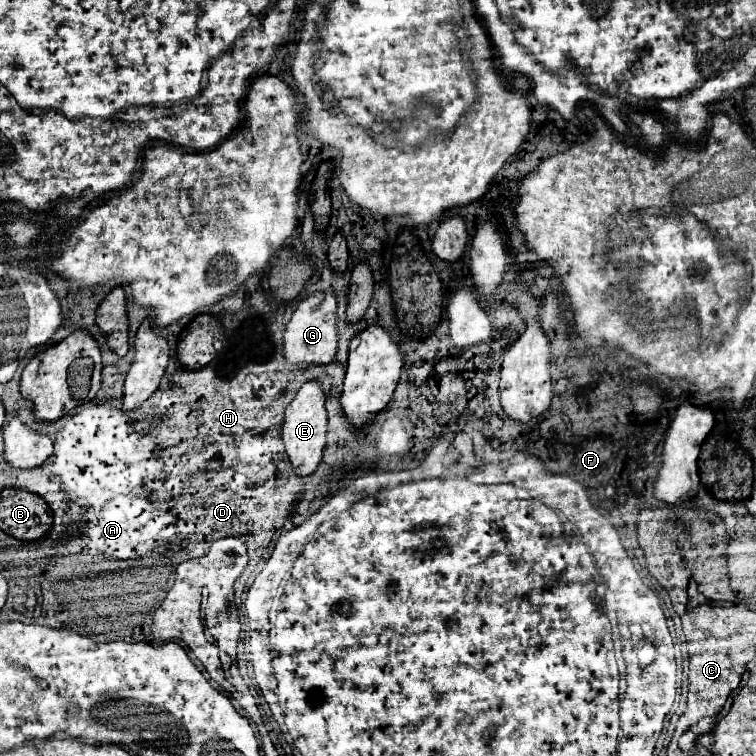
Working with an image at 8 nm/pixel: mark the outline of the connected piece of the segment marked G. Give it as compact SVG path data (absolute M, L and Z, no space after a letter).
M319 290L305 296L285 328L285 358L291 364L329 364L337 352L337 296L333 290Z

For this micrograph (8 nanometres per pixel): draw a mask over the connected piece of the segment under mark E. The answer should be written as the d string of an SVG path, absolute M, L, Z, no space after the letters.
M309 380L301 386L297 392L295 400L287 406L285 410L285 420L283 420L283 444L285 452L295 466L295 472L299 476L307 476L315 472L317 464L321 462L321 452L325 448L325 434L327 434L327 410L325 410L325 392L321 388L319 380Z

